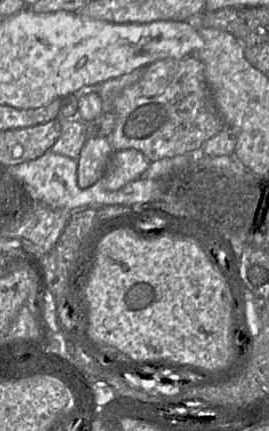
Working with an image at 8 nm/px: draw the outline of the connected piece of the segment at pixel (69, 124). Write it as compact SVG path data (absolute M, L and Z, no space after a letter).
M77 117L57 119L61 123L61 133L50 150L78 161L81 149L87 140L87 124Z

